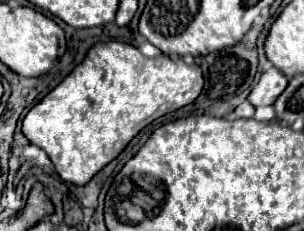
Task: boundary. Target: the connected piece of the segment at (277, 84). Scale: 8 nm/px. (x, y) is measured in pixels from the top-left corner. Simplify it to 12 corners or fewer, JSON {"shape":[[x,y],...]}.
{"shape":[[278,69],[262,73],[248,95],[254,107],[272,105],[288,79]]}

